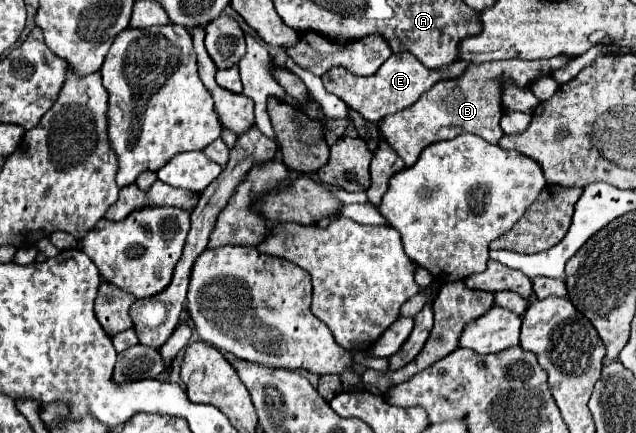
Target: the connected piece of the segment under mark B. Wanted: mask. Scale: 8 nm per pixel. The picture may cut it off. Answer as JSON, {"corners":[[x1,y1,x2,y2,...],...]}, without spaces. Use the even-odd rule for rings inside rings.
{"corners":[[556,55,552,59,524,61,524,59,508,59,508,61,490,61,482,65,468,65,466,71,456,79,438,81,424,97,416,101,416,105,394,113,392,117,384,117,380,123,382,137,390,141,392,149,404,159,406,167,418,161,418,155,428,143,438,143,440,139,454,139,462,133,474,133,488,143,498,143,502,139,500,119,504,115,502,105,502,89,506,81,512,81,516,87,526,89,538,77,552,75,556,69,566,67,570,57]]}

